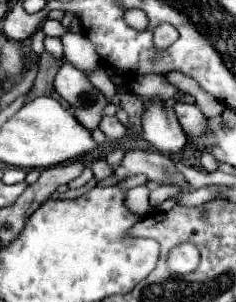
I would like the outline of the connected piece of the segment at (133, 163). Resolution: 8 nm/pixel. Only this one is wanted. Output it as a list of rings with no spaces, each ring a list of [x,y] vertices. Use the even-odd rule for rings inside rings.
[[[131,150],[125,154],[121,166],[113,172],[113,176],[117,178],[129,178],[137,174],[143,174],[147,176],[147,180],[157,182],[161,186],[179,186],[179,190],[191,188],[191,184],[175,168],[173,160],[161,152]]]

